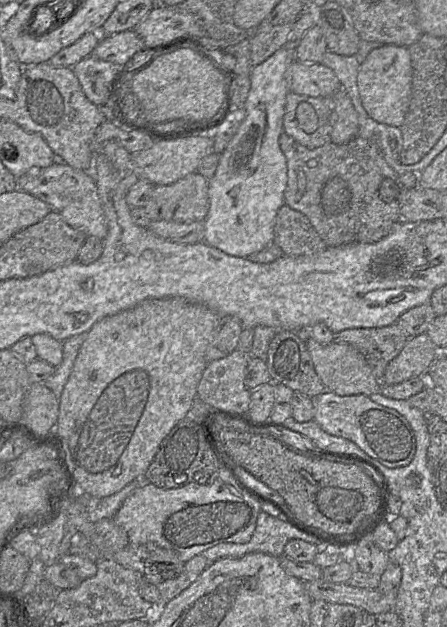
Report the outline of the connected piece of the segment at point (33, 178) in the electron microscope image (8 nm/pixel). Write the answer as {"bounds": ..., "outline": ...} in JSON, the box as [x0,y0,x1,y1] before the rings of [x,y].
{"bounds":[16,162,108,239],"outline":[[[56,162],[46,168],[31,169],[16,179],[16,187],[45,202],[51,211],[59,213],[68,225],[87,236],[105,239],[108,226],[98,196],[97,187],[89,171],[72,168],[64,162]]]}

